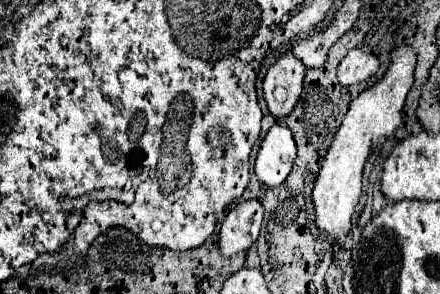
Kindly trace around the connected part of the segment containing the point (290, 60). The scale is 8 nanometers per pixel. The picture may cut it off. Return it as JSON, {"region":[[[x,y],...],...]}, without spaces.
{"region":[[[291,51],[275,57],[263,77],[263,97],[275,117],[285,117],[293,111],[305,79],[305,65]]]}

